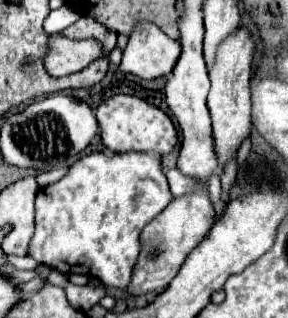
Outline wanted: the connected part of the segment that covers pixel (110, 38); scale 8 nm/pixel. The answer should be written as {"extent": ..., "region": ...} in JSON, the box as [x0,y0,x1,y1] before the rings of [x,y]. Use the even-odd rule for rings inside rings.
{"extent":[62,16,116,50],"region":[[[81,16],[62,32],[63,36],[70,39],[82,40],[82,38],[96,38],[104,44],[106,50],[112,50],[116,46],[116,34],[110,32],[106,26],[96,22],[90,16]]]}

